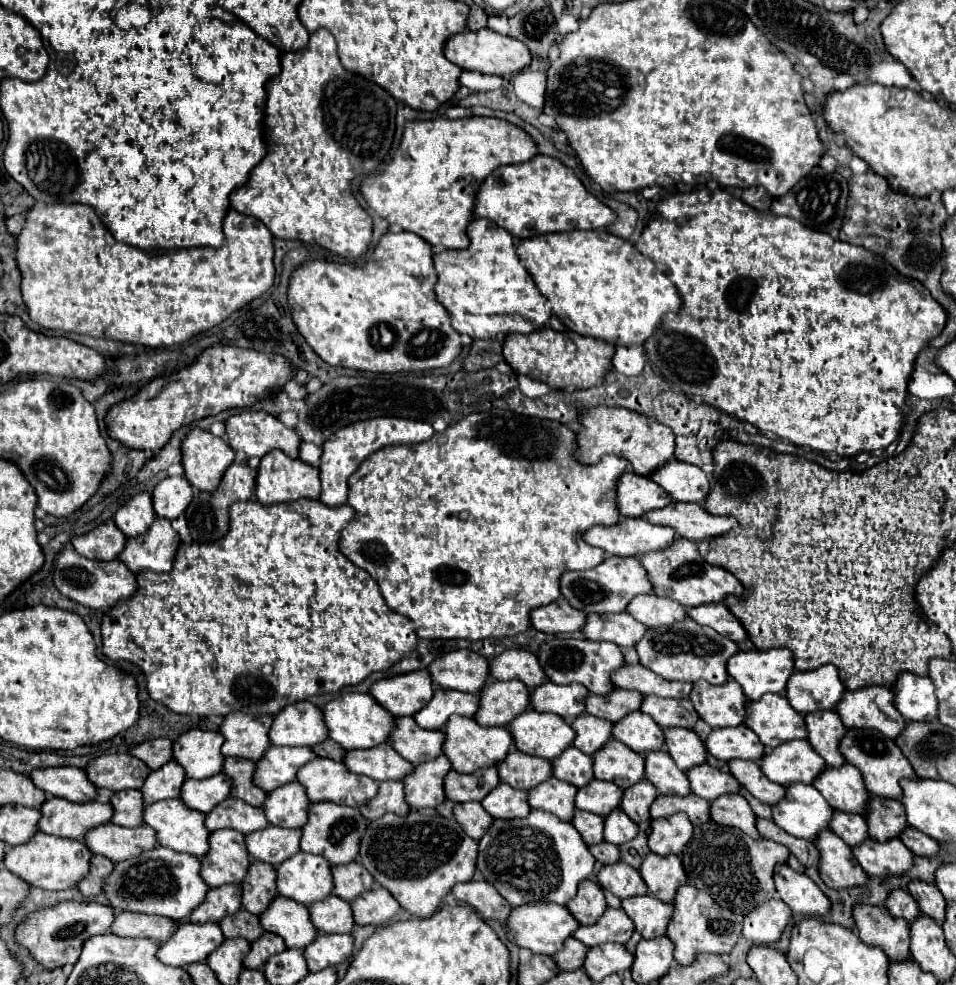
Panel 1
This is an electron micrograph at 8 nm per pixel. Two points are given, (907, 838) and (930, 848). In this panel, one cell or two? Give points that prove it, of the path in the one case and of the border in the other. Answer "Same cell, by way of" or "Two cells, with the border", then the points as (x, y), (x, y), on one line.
Same cell, by way of (925, 850)

